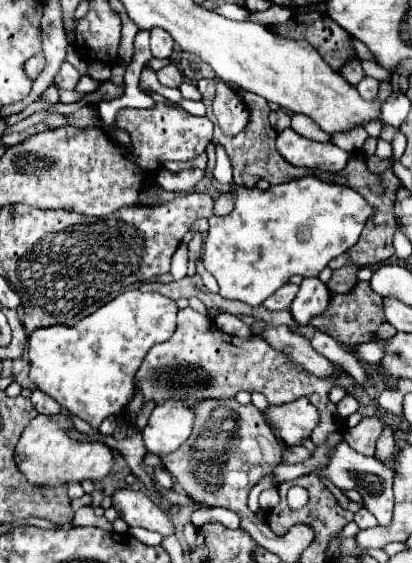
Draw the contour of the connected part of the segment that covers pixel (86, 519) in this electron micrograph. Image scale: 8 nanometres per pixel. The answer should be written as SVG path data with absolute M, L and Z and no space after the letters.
M81 507L79 511L75 512L75 519L73 519L74 527L93 526L99 527L105 531L113 531L113 525L105 519L95 515L93 507Z

